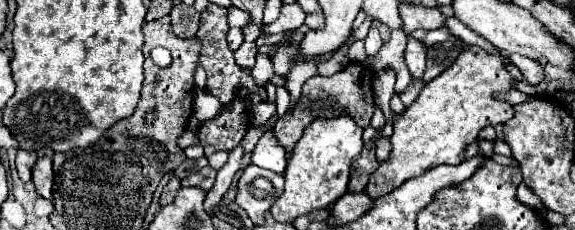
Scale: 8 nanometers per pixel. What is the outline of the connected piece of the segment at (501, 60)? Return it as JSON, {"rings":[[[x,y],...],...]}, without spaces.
{"rings":[[[477,45],[467,47],[449,69],[425,83],[417,101],[407,107],[403,115],[395,115],[391,157],[379,165],[365,189],[371,199],[391,193],[407,179],[417,177],[437,165],[459,165],[465,159],[465,147],[477,139],[477,133],[483,127],[499,125],[513,117],[511,105],[505,99],[495,97],[499,93],[507,93],[515,85],[515,79],[507,71],[507,57],[499,51],[489,53]]]}

